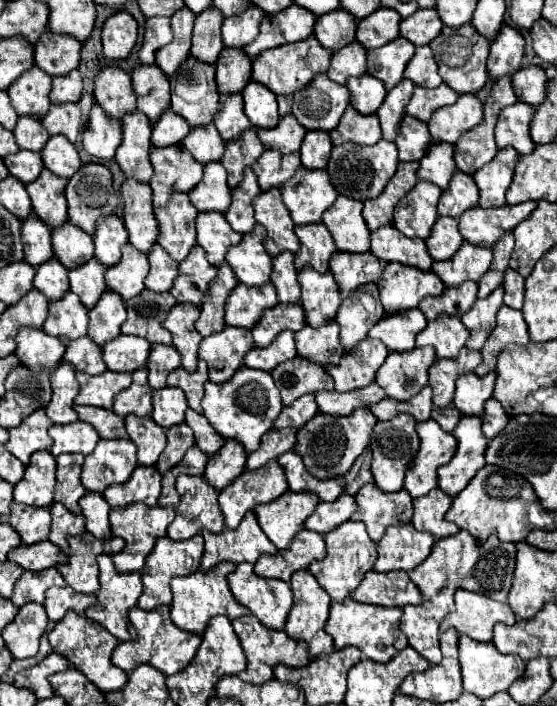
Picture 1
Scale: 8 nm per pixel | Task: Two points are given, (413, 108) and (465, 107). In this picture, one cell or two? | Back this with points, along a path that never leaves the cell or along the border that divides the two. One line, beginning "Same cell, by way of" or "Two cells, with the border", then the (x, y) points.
Two cells, with the border (428, 123), (431, 120), (432, 114), (436, 110), (438, 110), (438, 108), (451, 107), (452, 104), (455, 104), (459, 100), (459, 95)

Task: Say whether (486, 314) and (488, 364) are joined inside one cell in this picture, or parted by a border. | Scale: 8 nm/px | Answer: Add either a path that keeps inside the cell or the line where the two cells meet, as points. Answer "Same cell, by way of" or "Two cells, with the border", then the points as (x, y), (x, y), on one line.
Two cells, with the border (480, 351), (482, 349), (482, 346), (484, 346), (484, 344), (486, 343), (488, 336), (490, 336), (492, 330), (496, 327), (497, 313), (503, 305)

